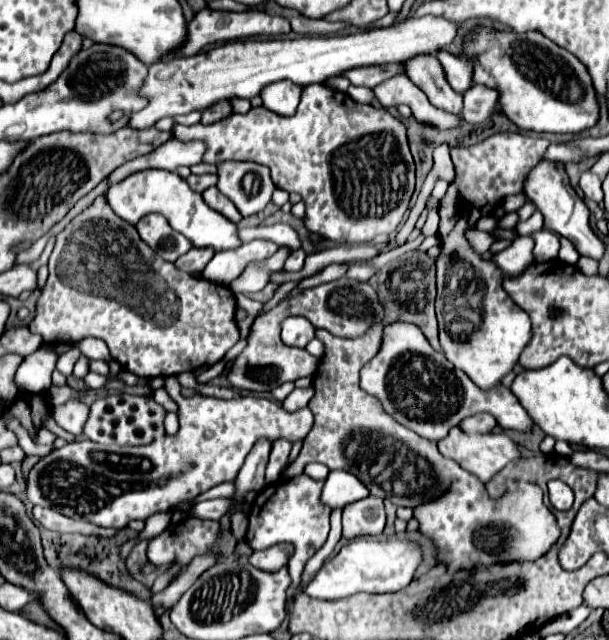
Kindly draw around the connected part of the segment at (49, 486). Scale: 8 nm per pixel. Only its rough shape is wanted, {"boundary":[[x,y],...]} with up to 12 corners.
{"boundary":[[258,395],[183,397],[179,431],[75,439],[27,499],[123,529],[233,481],[259,437],[313,427]]}

